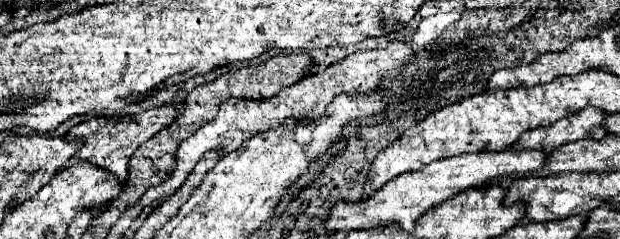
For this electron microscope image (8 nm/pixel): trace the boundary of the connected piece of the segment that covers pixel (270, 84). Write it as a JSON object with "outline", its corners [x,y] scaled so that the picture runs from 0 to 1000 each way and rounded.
{"outline":[[[445,230],[445,238],[435,238],[432,255],[426,255],[419,272],[374,289],[374,297],[355,314],[355,331],[348,331],[345,347],[323,356],[316,372],[310,372],[303,389],[303,406],[297,414],[297,456],[287,473],[287,490],[274,523],[274,540],[281,548],[281,565],[284,565],[287,590],[297,590],[310,556],[316,556],[316,540],[323,540],[332,506],[339,506],[339,490],[348,490],[355,439],[361,423],[368,423],[371,406],[403,414],[403,423],[419,423],[419,414],[442,406],[452,372],[468,364],[481,331],[487,331],[487,314],[497,297],[500,272],[503,272],[503,255],[500,255],[497,230]]]}

